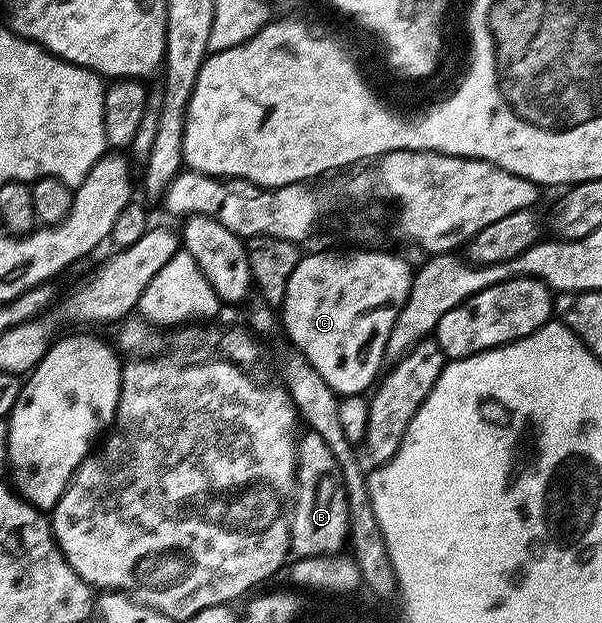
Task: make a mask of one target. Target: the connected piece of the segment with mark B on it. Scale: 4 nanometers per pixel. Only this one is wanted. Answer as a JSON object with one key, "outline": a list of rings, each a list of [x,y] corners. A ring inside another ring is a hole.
{"outline":[[[304,430],[298,436],[297,446],[295,506],[291,508],[291,551],[301,559],[342,552],[349,543],[349,509],[341,469],[337,469],[337,461],[333,461],[329,445],[325,445],[317,433]]]}

